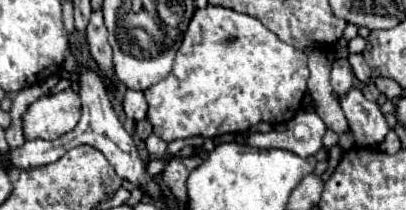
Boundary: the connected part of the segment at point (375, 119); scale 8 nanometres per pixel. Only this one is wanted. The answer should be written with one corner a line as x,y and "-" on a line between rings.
350,88
350,92
338,98
338,102
348,118
358,146
378,146
384,140
390,128
376,102
366,100
358,88

